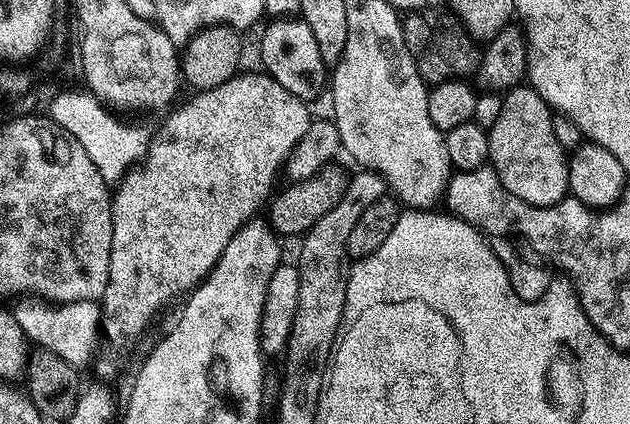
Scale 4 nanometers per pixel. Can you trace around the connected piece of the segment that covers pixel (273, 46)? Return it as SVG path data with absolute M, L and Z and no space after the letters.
M301 19L275 21L263 33L259 41L259 57L263 60L262 68L289 95L297 95L297 99L314 103L319 96L324 96L329 85L329 67L321 59L321 51L317 47L317 38L313 31Z

